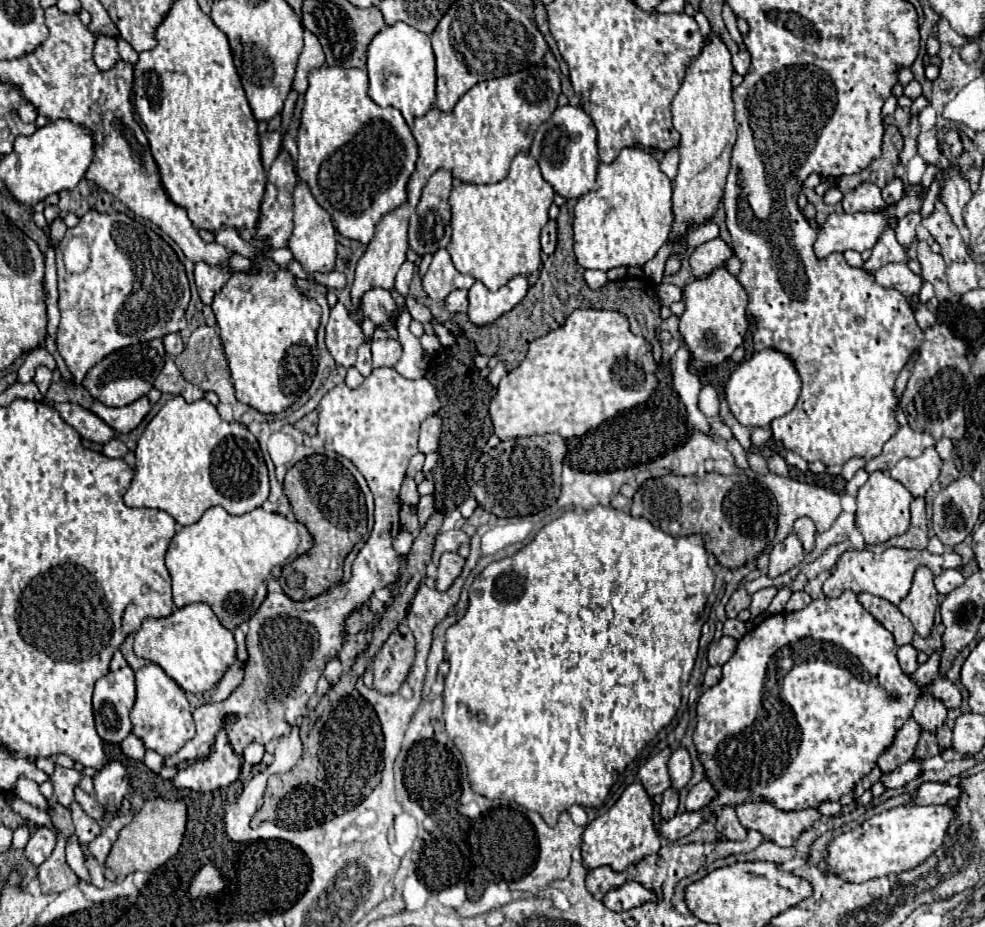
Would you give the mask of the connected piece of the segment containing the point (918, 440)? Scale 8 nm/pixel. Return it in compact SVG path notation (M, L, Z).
M901 426L895 436L883 446L883 452L867 462L865 470L891 470L901 458L917 458L925 448L933 446L935 440L929 432L915 432L909 426Z

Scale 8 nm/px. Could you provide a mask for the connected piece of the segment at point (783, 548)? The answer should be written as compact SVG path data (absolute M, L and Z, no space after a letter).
M789 534L783 542L775 544L769 554L769 576L775 578L793 566L797 566L805 558L805 550L795 534Z

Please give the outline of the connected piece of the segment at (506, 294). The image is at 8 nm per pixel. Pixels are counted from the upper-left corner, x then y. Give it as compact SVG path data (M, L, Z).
M513 276L497 292L487 290L487 286L477 280L469 288L469 320L477 326L495 322L499 316L513 310L525 298L527 288L529 284L525 276Z

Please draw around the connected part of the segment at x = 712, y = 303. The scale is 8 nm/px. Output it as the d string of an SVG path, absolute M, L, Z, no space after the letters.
M715 268L705 278L691 278L683 286L683 302L685 312L679 322L679 332L691 354L689 364L697 372L707 372L707 368L723 364L733 350L743 344L743 336L749 326L745 314L747 292L737 278L727 272L727 268Z

